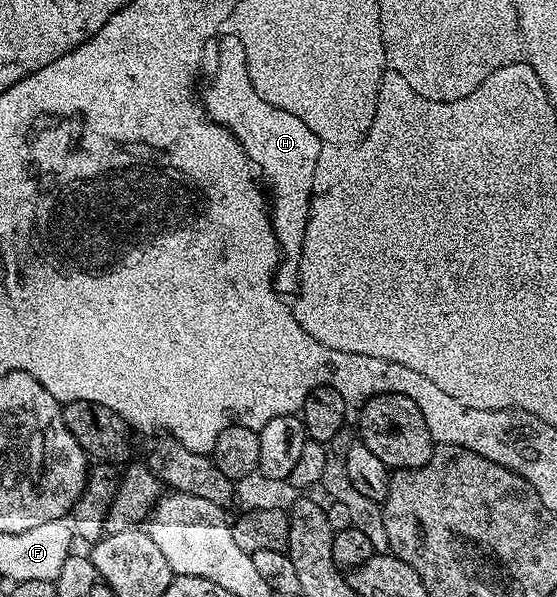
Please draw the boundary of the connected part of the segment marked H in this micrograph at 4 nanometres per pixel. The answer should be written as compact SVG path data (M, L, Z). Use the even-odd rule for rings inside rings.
M231 37L231 41L223 41L223 65L219 65L219 77L215 77L215 85L211 89L201 89L201 104L206 116L214 124L222 125L232 138L237 142L242 152L252 156L254 161L263 165L265 171L266 188L271 188L269 193L269 212L271 215L271 226L279 243L279 256L281 258L279 268L275 271L275 283L280 290L294 291L298 296L303 288L297 287L299 277L299 243L303 235L303 219L305 219L305 207L309 205L310 182L313 181L313 173L317 169L315 165L315 153L319 151L319 144L316 144L316 137L308 132L307 128L296 120L296 117L279 107L273 107L260 95L251 91L251 85L247 82L247 74L243 72L243 51L239 48L239 41Z

